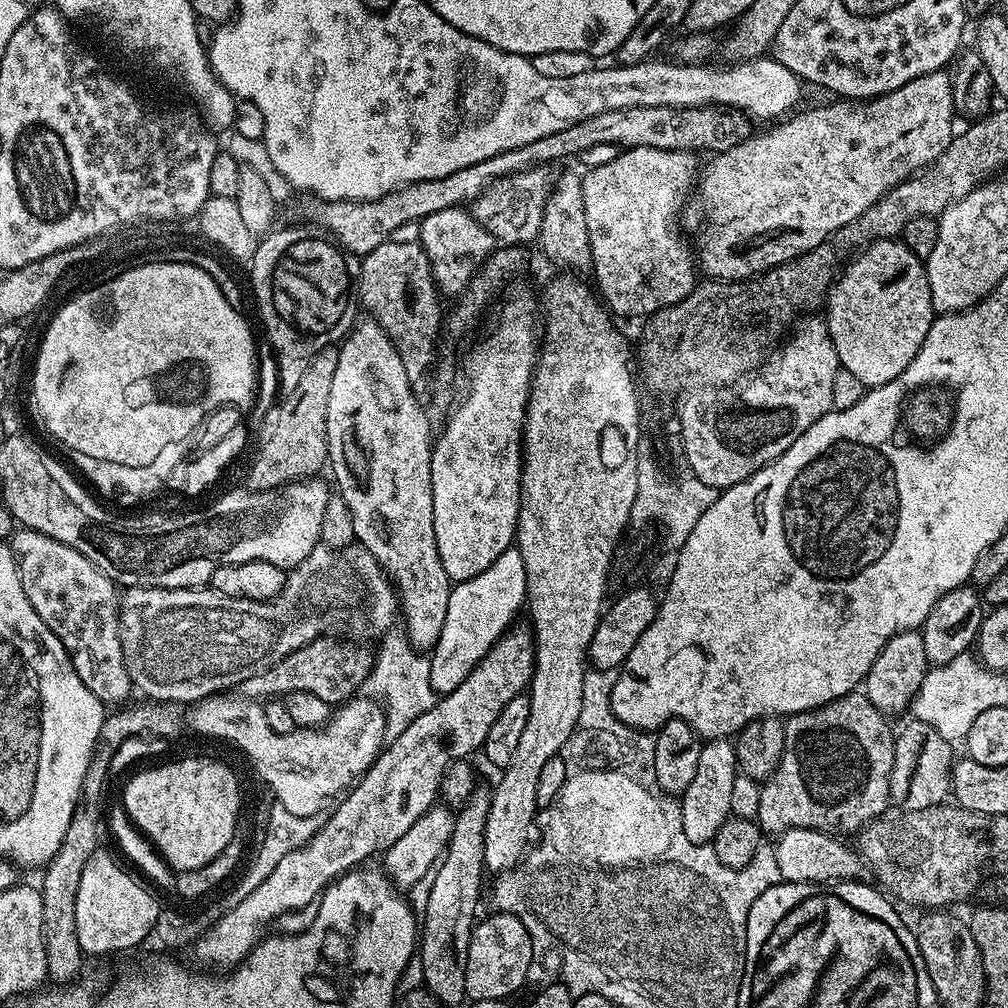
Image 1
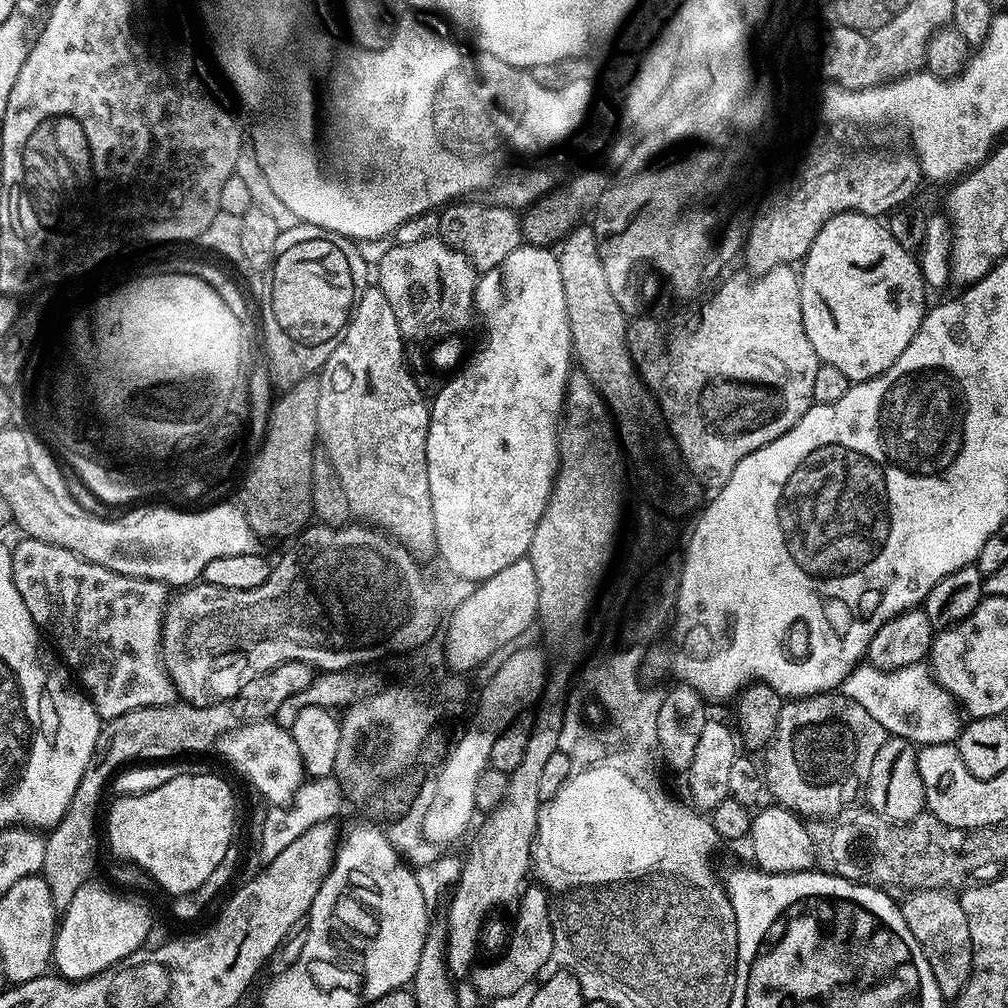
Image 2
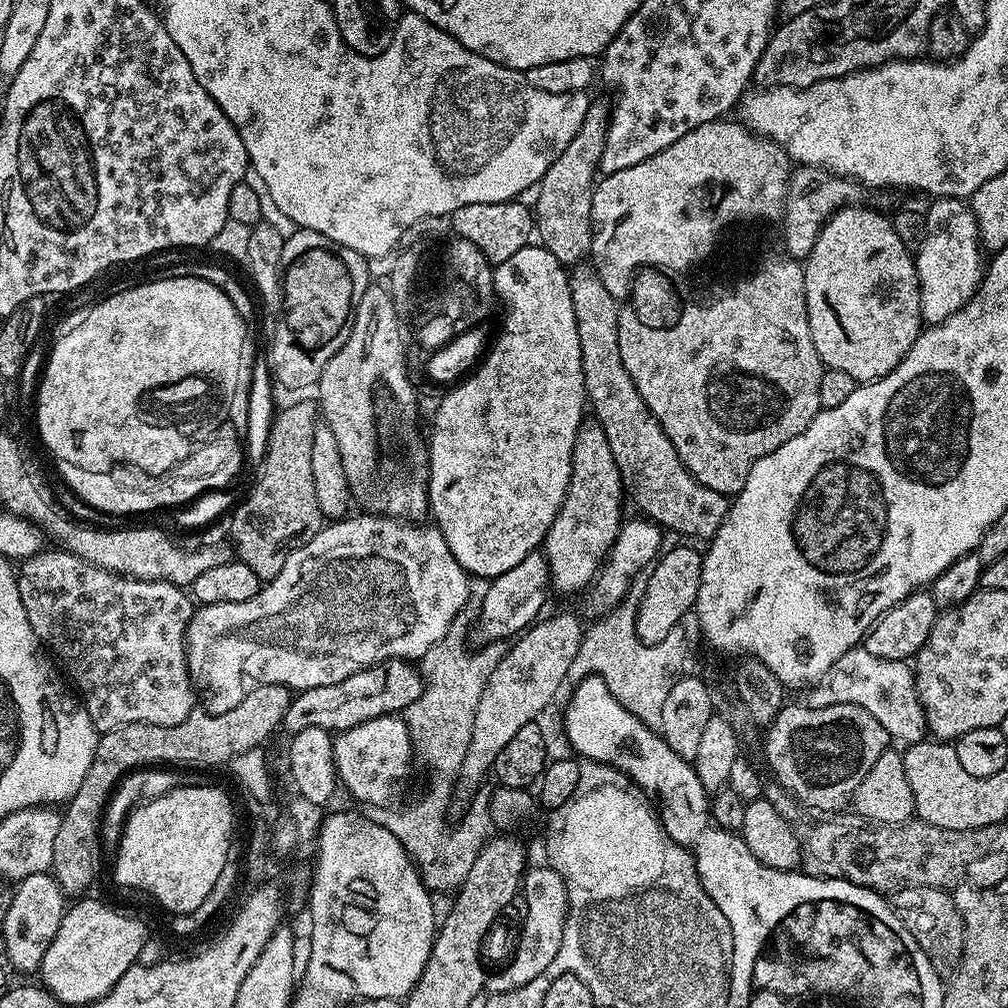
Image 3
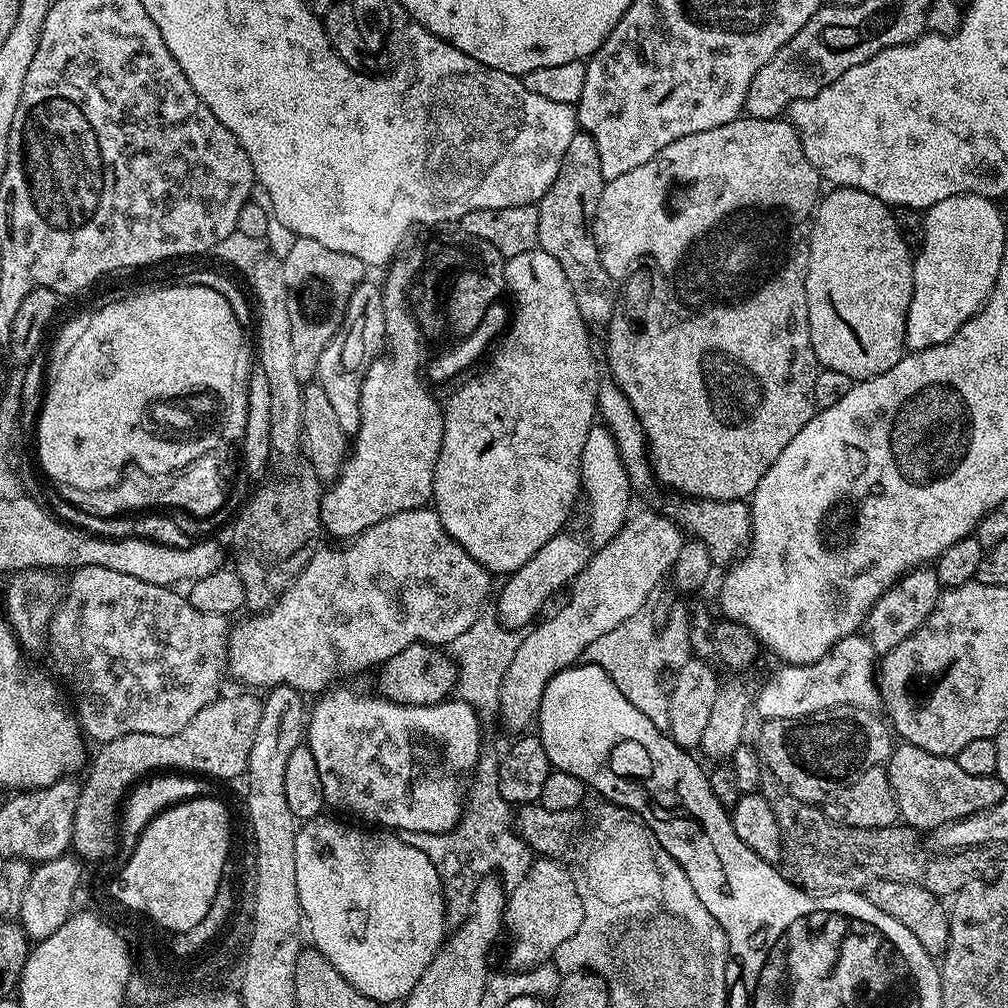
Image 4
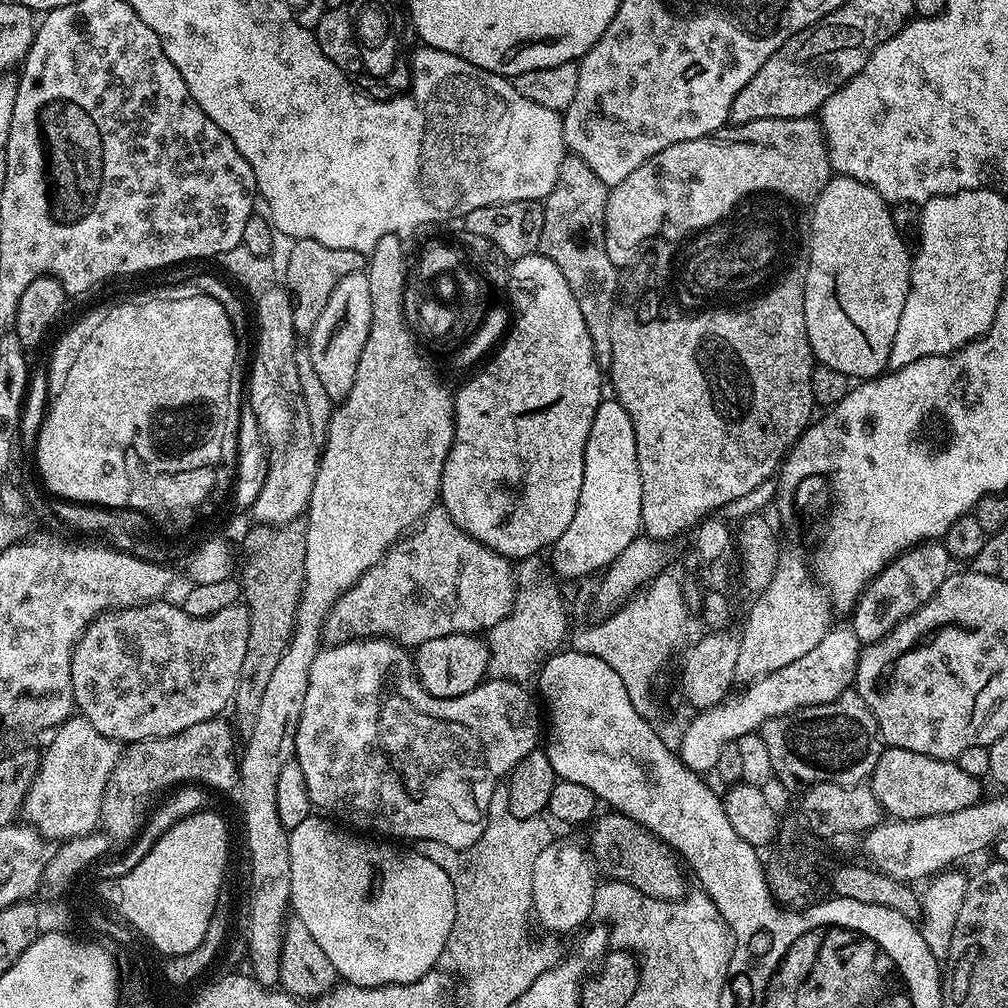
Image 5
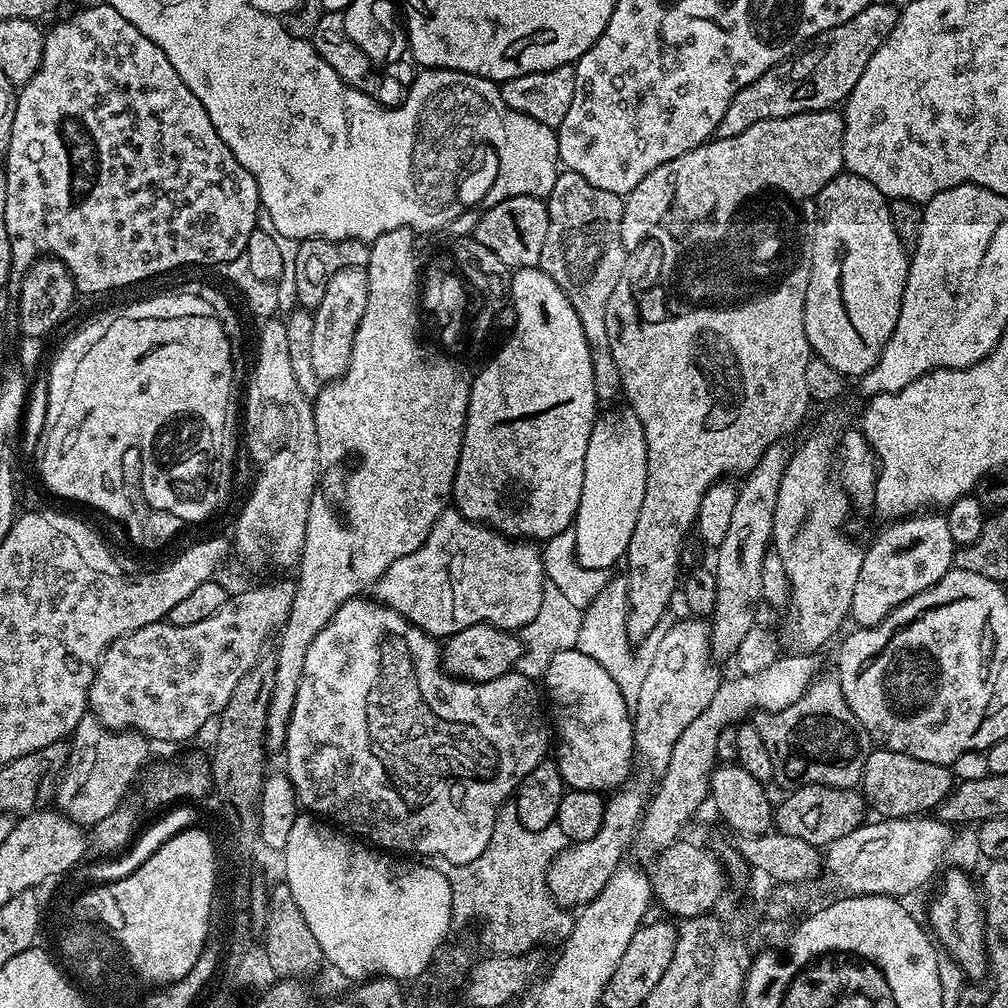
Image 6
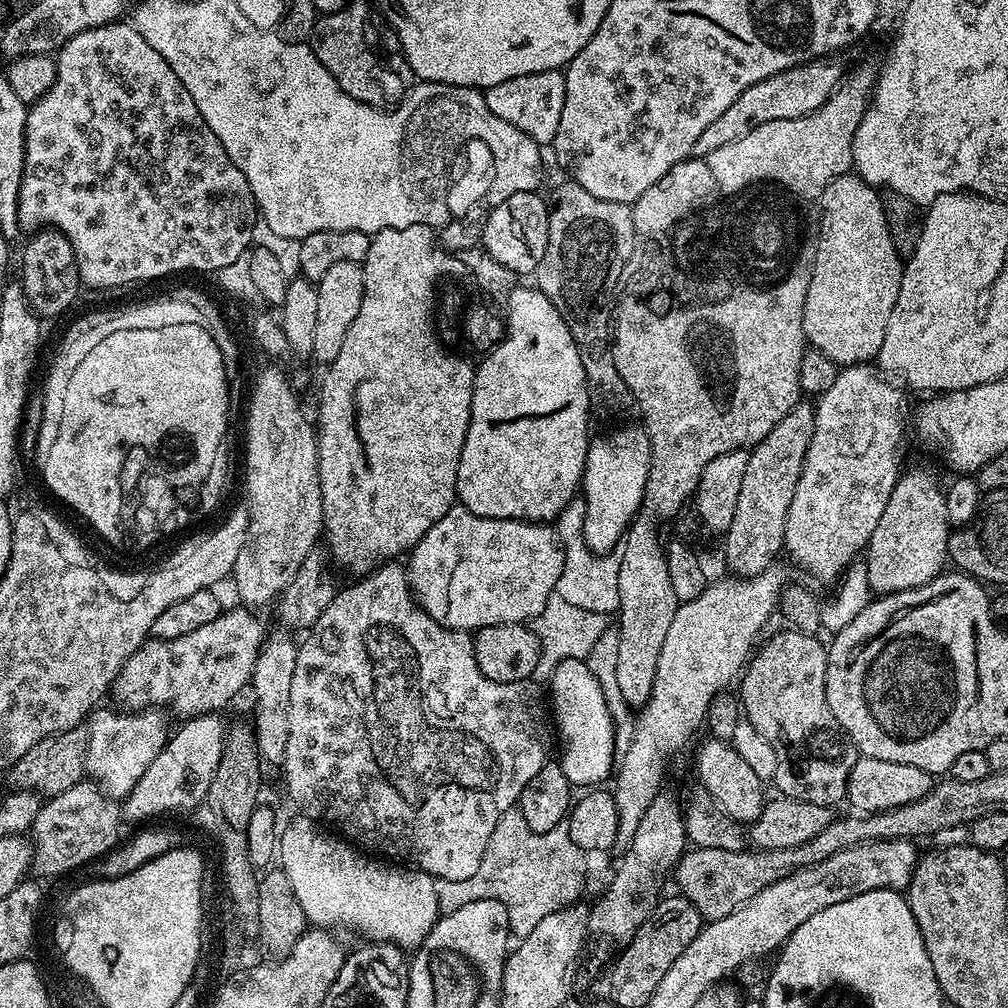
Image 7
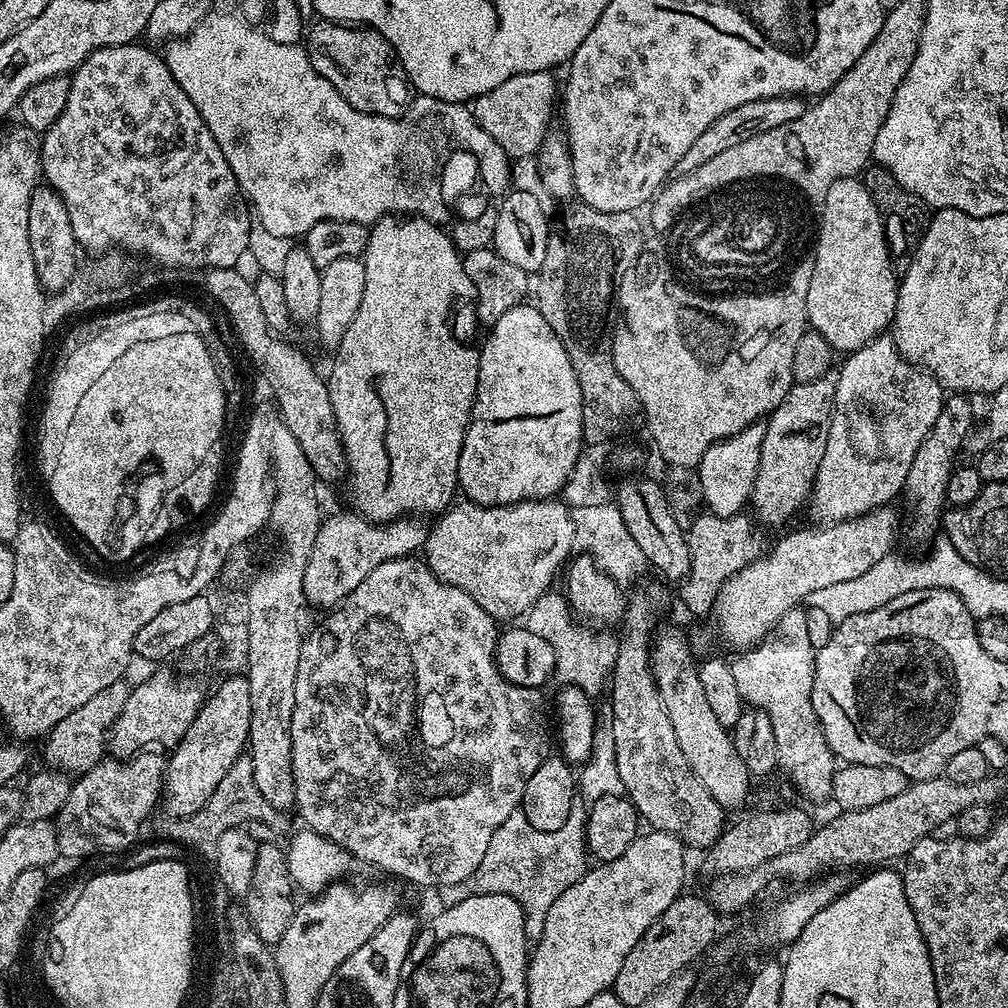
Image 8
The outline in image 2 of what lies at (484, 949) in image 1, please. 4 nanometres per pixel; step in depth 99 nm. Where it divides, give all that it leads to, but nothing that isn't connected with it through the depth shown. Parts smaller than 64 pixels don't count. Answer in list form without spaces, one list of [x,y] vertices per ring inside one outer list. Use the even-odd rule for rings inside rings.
[[[539,887],[530,888],[527,889],[528,897],[526,892],[519,901],[520,909],[516,912],[512,937],[508,940],[508,949],[505,950],[504,956],[490,961],[489,964],[477,963],[471,969],[470,977],[472,976],[472,984],[476,987],[477,994],[488,1000],[504,1000],[507,996],[518,995],[532,979],[535,981],[545,971],[544,967],[549,967],[554,946],[550,900]]]

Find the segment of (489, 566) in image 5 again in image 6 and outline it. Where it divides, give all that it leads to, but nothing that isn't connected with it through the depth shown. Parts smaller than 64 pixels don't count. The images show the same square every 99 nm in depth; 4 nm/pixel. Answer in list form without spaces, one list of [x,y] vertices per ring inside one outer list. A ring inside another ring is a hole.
[[[449,506],[440,515],[438,522],[434,522],[426,542],[422,542],[422,546],[418,550],[414,550],[414,554],[406,554],[406,558],[398,558],[398,562],[394,562],[394,566],[390,566],[390,570],[386,570],[386,574],[382,574],[382,578],[378,578],[378,582],[374,586],[374,596],[379,603],[387,604],[388,607],[393,608],[398,614],[402,614],[402,618],[406,618],[414,626],[418,626],[426,635],[433,638],[447,638],[458,634],[458,630],[466,630],[466,626],[478,626],[479,624],[493,624],[495,628],[505,630],[525,628],[534,618],[534,614],[538,614],[538,606],[542,606],[542,594],[544,593],[545,583],[546,560],[541,555],[541,549],[535,543],[521,542],[501,536],[500,533],[495,532],[484,524],[475,524],[473,520],[467,520],[464,515],[456,511],[455,507]]]

